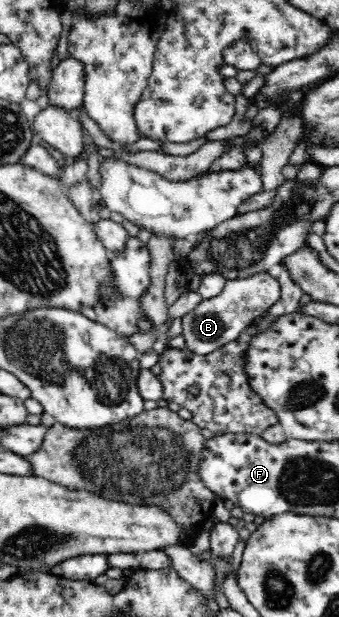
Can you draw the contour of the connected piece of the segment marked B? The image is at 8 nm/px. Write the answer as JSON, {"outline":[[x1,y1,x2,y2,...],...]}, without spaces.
{"outline":[[262,271,248,278,226,280,223,291,219,295,203,299,195,309,183,316,182,326,186,347,198,354,208,354,223,347,226,343,236,342,240,334,250,327,251,321,260,317,269,307,277,303,279,297,281,297,281,284,274,275,271,275,271,272]]}

